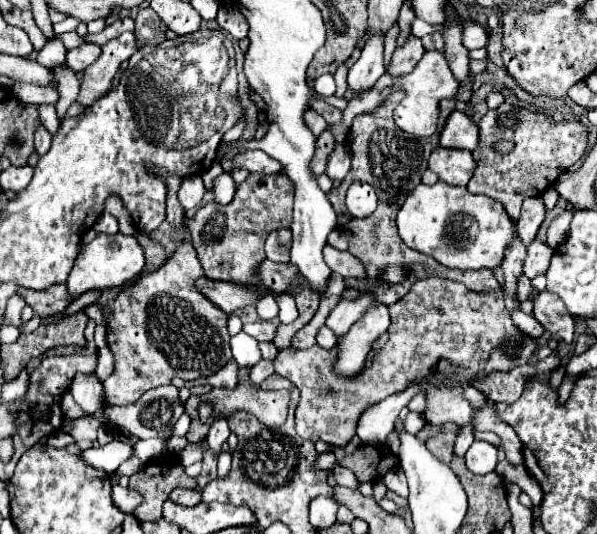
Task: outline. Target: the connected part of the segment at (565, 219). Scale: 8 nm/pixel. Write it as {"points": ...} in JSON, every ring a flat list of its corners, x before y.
{"points":[[569,208,569,210,565,210,561,216,557,216,557,218,551,222,551,226,549,226,549,230,547,230,547,244,549,244,551,248,561,246,561,242,565,240,565,228,569,228,571,218,573,218,575,212,577,212,577,210]]}

